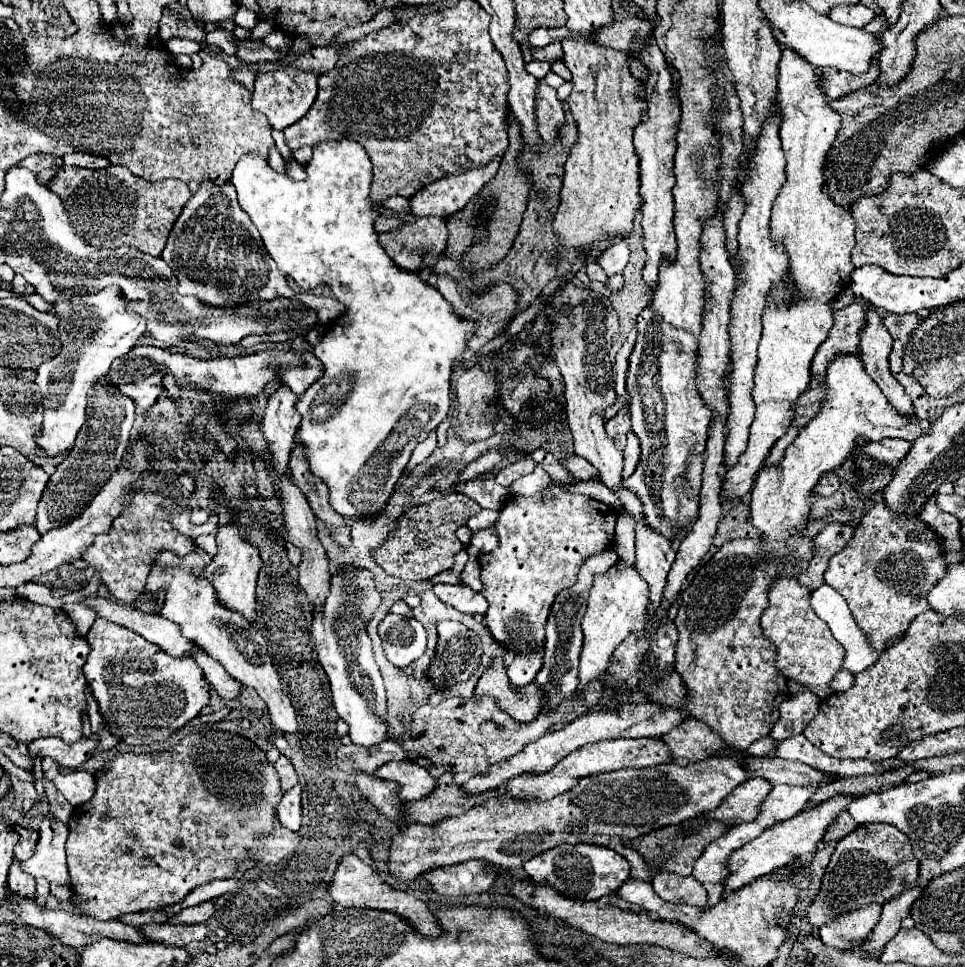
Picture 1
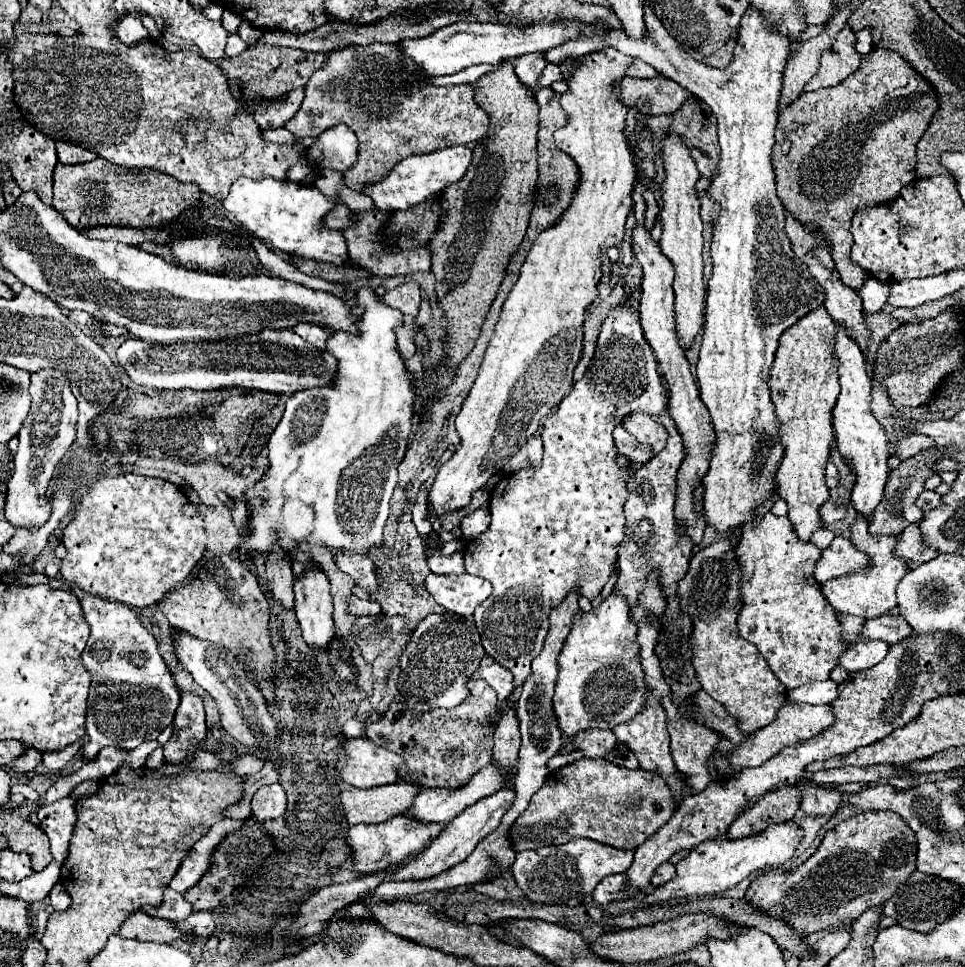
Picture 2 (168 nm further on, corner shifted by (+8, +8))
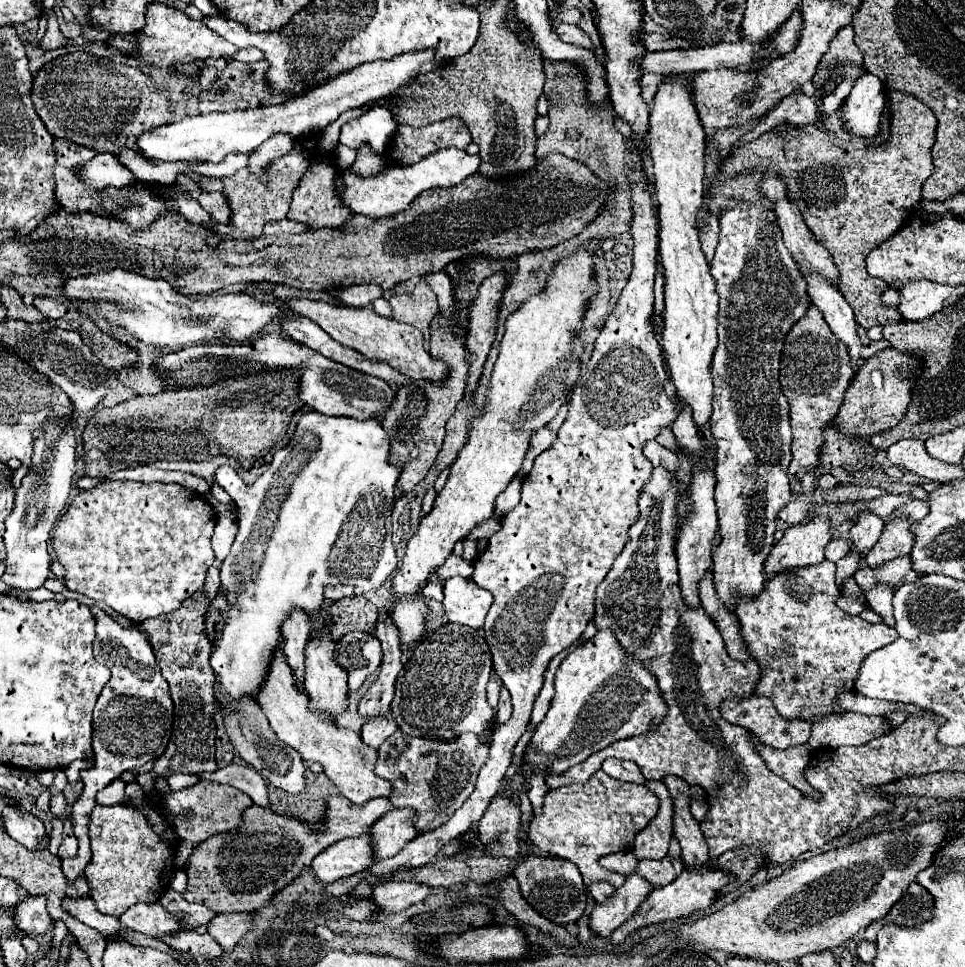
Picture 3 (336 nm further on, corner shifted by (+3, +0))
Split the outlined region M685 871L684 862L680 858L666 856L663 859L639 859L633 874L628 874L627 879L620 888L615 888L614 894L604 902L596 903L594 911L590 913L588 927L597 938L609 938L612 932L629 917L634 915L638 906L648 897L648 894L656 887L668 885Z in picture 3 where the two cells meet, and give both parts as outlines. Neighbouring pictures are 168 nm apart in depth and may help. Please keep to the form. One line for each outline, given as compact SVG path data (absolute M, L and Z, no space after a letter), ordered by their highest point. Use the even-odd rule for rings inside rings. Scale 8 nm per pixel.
M666 856L663 859L639 859L633 874L649 881L654 888L668 885L685 871L680 858Z
M628 874L620 888L604 902L596 903L590 913L588 927L597 938L609 938L612 932L629 917L634 915L638 906L654 890L654 885L636 874Z

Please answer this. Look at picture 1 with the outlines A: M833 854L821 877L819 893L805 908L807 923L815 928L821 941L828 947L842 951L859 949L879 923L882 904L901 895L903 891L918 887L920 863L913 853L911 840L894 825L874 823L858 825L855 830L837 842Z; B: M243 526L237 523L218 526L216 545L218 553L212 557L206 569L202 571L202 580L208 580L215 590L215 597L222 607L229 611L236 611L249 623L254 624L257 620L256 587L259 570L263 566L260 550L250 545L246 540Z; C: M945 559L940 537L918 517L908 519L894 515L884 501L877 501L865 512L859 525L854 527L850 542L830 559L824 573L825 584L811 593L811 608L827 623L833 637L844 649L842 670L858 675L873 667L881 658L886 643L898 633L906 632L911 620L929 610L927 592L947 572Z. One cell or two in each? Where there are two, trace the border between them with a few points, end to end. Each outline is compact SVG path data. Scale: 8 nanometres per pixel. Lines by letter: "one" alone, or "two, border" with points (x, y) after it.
A: two, border (881, 904), (873, 902), (858, 909), (844, 912), (830, 922), (822, 924), (816, 930)
B: one
C: two, border (825, 584), (829, 584), (844, 599), (856, 624), (866, 635), (867, 639), (881, 652)

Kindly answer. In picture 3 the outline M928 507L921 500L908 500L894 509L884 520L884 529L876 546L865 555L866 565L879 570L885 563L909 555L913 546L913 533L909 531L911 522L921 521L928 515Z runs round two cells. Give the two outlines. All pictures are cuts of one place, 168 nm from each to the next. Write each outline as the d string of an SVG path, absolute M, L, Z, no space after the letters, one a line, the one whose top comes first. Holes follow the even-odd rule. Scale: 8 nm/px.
M908 500L908 502L900 504L900 507L894 509L886 519L883 519L884 525L891 526L896 519L911 519L911 522L921 521L928 515L928 511L929 509L924 501Z
M896 519L891 526L884 526L876 546L865 555L867 567L879 570L885 563L911 553L913 533L909 524L911 519Z

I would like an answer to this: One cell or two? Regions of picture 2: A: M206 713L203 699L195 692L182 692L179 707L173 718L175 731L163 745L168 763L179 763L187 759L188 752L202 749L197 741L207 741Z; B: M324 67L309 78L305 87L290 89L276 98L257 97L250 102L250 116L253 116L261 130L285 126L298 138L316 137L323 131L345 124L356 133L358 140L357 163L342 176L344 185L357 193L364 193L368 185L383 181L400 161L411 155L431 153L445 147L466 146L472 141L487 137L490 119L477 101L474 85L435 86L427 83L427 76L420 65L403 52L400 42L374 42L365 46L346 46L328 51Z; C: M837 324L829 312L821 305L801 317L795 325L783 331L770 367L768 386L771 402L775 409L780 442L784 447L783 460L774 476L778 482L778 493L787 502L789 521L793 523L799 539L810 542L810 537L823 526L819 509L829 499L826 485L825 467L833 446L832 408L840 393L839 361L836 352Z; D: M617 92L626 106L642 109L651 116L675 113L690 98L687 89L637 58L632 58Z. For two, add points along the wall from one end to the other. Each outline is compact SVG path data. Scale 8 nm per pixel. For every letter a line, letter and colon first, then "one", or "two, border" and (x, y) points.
A: one
B: two, border (304, 88), (304, 95), (299, 108), (284, 125)
C: one
D: two, border (658, 74), (652, 77), (626, 76)

